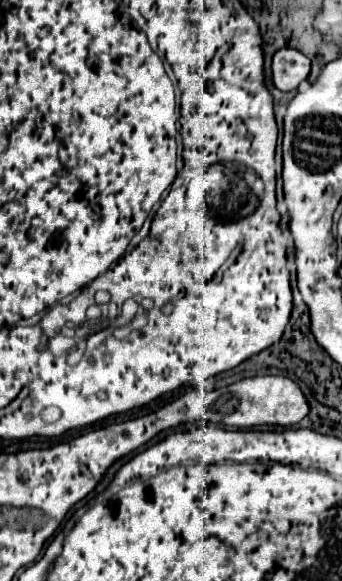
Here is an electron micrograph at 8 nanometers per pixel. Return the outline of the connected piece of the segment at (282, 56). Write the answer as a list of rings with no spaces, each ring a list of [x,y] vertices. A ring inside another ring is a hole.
[[[280,50],[272,60],[272,82],[278,90],[290,92],[296,90],[310,74],[310,58],[298,50]]]

